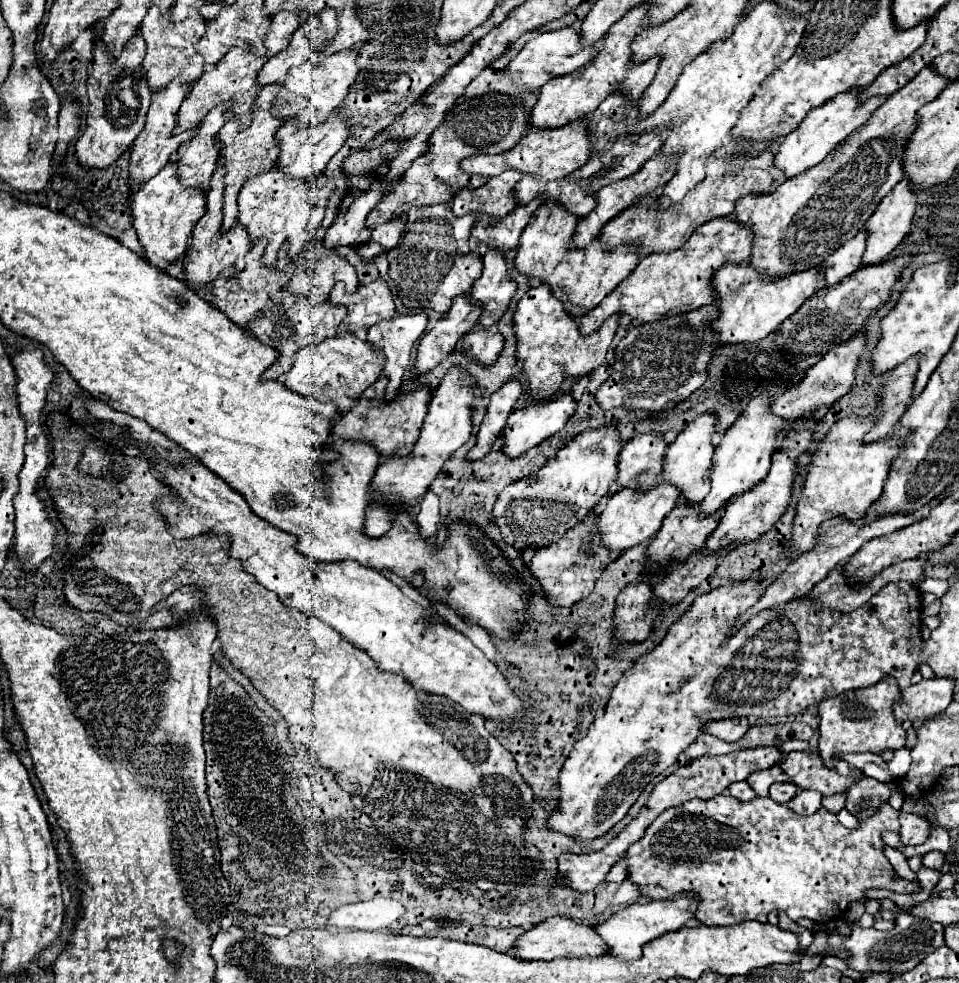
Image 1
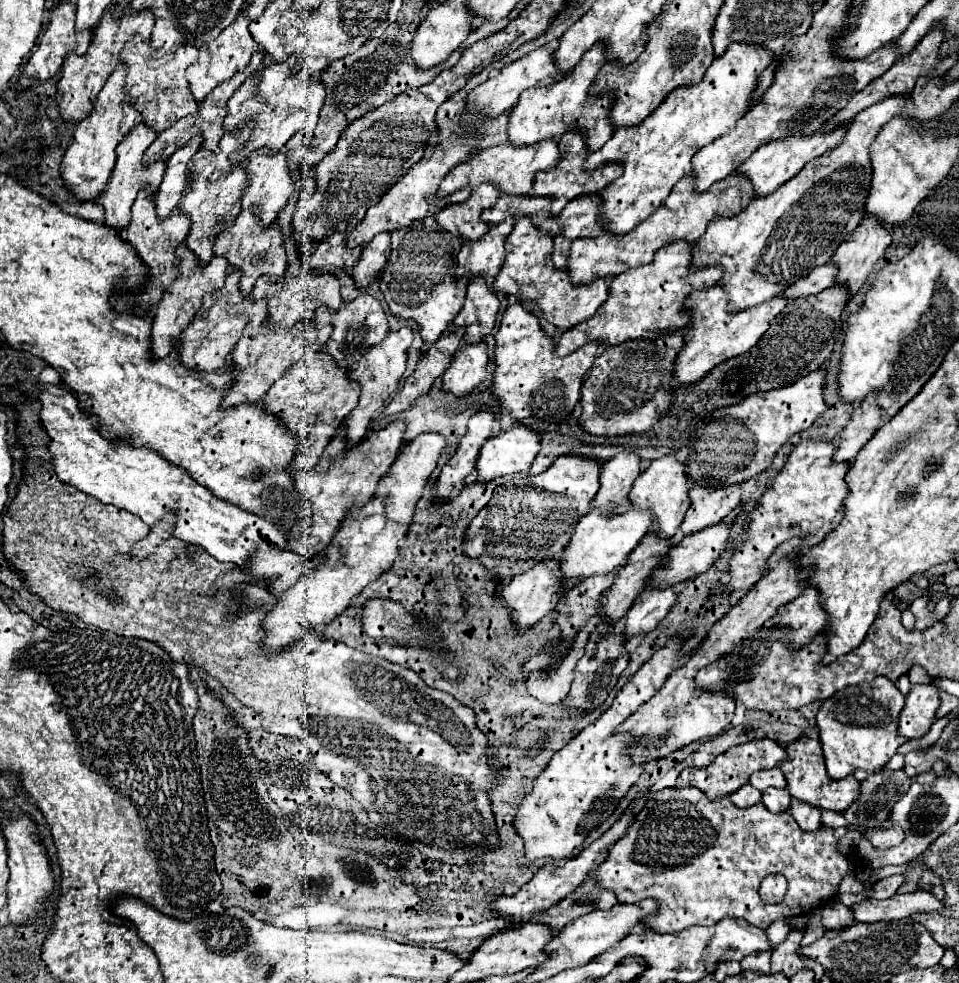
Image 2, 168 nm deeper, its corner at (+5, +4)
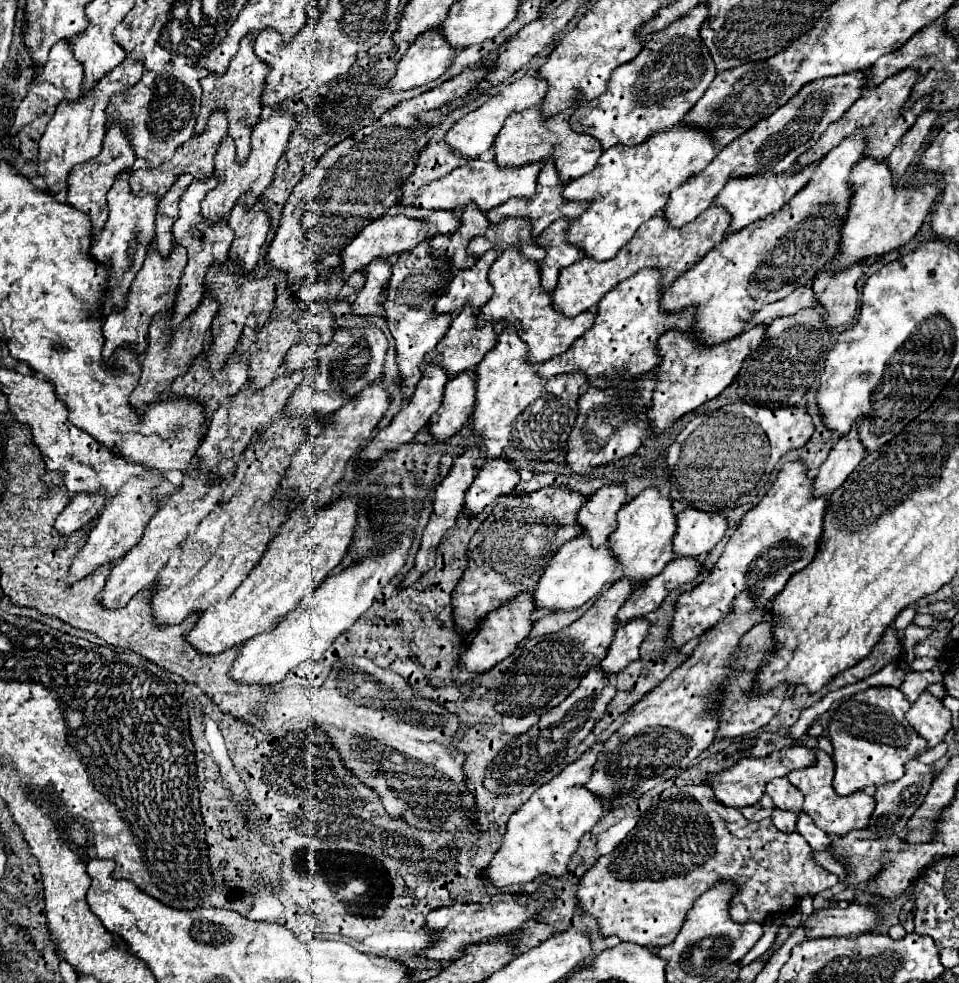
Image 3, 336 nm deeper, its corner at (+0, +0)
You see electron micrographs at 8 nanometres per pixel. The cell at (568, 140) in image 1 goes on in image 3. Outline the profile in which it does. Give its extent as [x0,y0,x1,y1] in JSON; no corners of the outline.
[414,160,540,210]

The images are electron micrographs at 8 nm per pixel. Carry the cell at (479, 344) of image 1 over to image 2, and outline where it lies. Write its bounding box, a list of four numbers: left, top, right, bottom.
[441,344,489,396]

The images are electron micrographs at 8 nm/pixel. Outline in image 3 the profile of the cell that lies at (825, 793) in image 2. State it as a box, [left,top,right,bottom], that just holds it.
[788,750,876,836]

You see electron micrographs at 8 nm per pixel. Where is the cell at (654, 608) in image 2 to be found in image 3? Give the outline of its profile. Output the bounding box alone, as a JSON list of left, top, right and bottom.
[600,618,650,676]

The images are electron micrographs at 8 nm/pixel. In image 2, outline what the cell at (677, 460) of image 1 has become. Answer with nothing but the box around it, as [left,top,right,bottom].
[629,454,691,536]

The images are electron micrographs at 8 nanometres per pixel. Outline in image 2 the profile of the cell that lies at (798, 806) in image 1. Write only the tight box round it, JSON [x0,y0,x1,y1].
[787,800,821,830]

